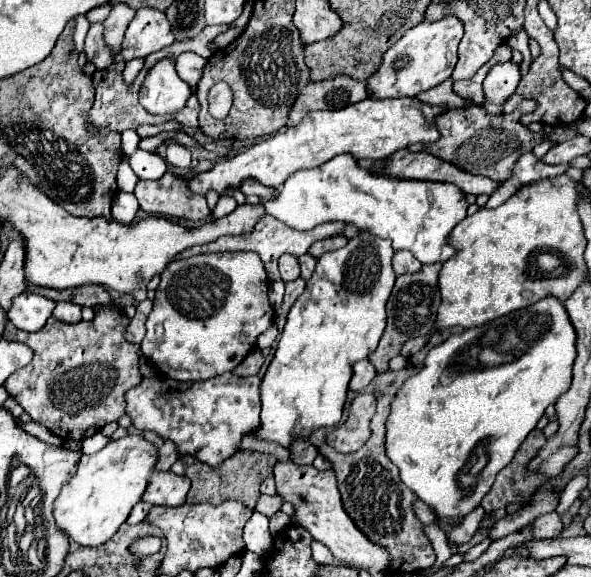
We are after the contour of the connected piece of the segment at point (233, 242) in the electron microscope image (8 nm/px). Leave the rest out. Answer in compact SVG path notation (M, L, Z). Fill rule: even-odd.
M265 215L257 227L253 229L253 233L249 235L237 235L237 237L219 237L217 241L213 243L207 243L207 245L197 245L197 247L191 247L187 251L183 251L177 259L181 257L191 257L191 255L197 255L197 253L213 253L213 251L255 251L259 253L259 257L263 259L263 263L267 261L275 261L279 259L283 253L289 253L289 255L305 255L309 251L309 247L315 243L315 241L323 241L327 237L335 237L335 235L341 235L345 229L345 223L325 223L321 227L315 227L313 231L297 231L297 229L291 229L287 227L285 223L281 223L279 219L271 217L271 215Z

